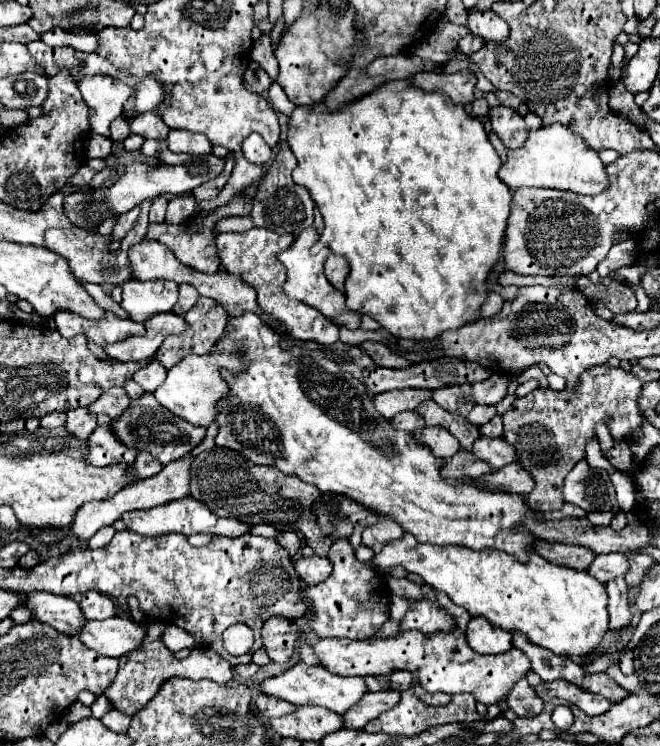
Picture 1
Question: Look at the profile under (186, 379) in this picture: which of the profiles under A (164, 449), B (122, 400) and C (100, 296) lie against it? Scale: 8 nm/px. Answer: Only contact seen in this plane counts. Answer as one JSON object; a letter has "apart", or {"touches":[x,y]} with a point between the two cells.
{"A":{"touches":[174,413]},"B":"apart","C":"apart"}

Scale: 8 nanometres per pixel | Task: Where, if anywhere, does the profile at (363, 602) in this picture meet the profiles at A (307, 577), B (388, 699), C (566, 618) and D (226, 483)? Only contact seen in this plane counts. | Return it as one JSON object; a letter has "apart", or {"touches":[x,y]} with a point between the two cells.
{"A":{"touches":[326,577]},"B":"apart","C":{"touches":[376,570]},"D":{"touches":[332,545]}}

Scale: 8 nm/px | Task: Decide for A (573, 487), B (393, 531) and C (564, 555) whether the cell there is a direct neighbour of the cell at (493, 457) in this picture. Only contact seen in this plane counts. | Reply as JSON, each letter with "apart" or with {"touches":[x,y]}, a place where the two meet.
{"A":"apart","B":"apart","C":"apart"}

